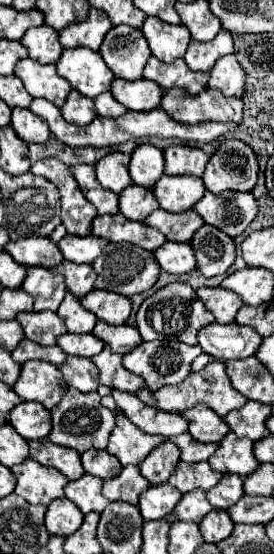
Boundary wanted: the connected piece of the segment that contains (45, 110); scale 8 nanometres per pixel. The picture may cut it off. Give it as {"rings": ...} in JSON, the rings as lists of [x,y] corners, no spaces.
{"rings":[[[33,99],[31,107],[29,107],[35,115],[39,115],[41,119],[45,119],[49,123],[51,133],[67,143],[69,147],[109,147],[109,145],[121,145],[127,143],[131,139],[141,139],[141,137],[161,137],[161,139],[179,139],[179,141],[199,141],[199,143],[211,143],[215,139],[219,139],[225,133],[231,133],[237,129],[235,123],[199,123],[199,125],[183,125],[183,123],[175,123],[171,117],[165,115],[163,109],[151,109],[151,111],[129,111],[123,117],[111,119],[111,117],[101,117],[97,115],[93,119],[93,123],[89,125],[71,125],[61,117],[61,111],[57,105],[53,105],[47,99]]]}

